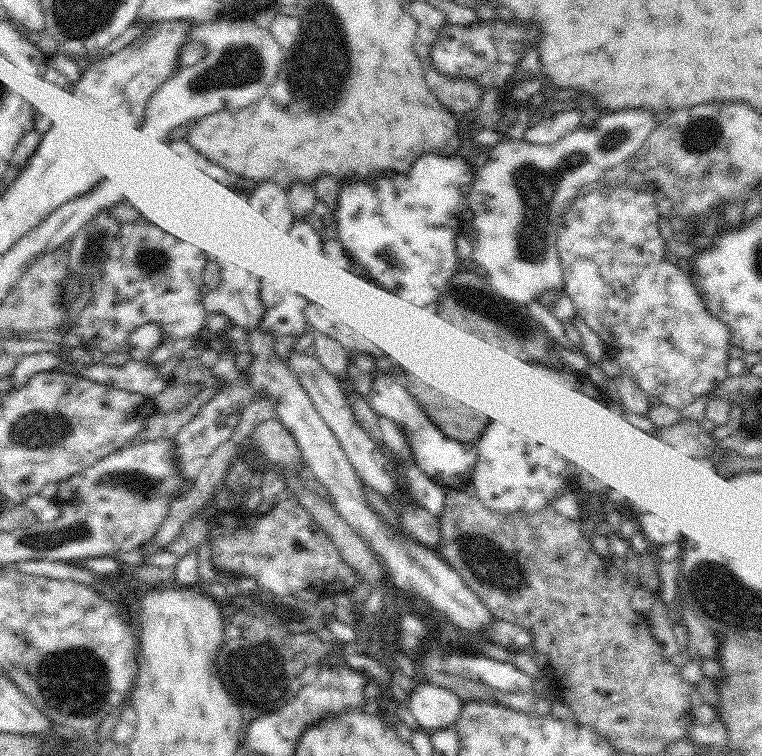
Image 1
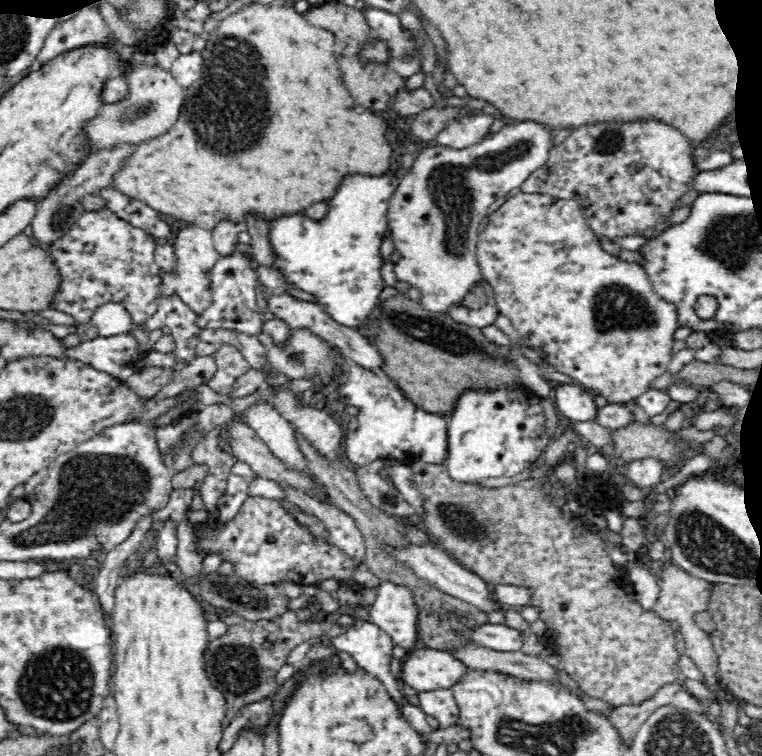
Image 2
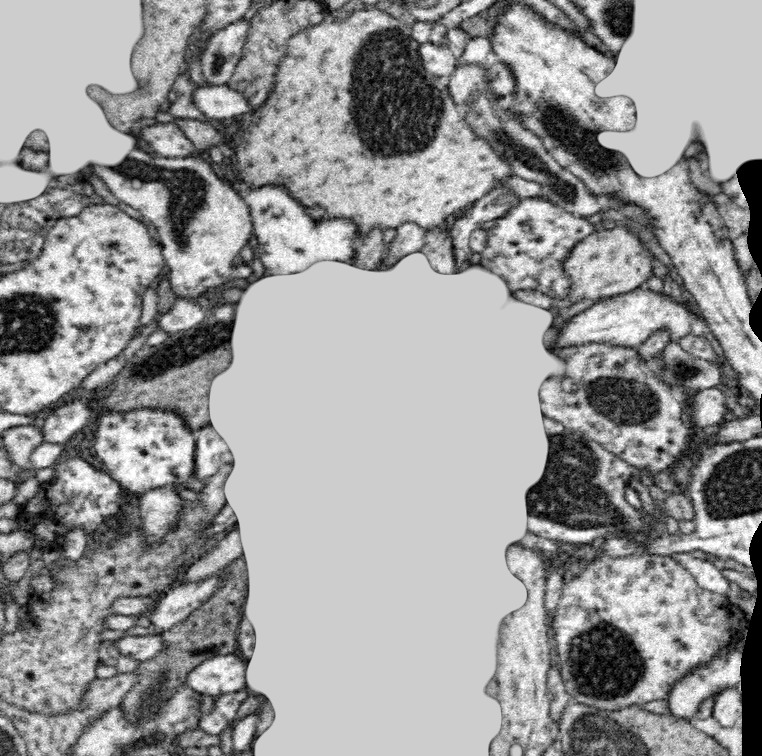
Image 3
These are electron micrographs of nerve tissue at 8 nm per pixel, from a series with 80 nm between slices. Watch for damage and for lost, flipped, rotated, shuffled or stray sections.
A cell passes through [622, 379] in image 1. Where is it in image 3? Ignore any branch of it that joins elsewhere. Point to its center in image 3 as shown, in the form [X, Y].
[59, 426]

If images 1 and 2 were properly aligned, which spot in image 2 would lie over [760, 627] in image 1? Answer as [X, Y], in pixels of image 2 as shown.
[740, 569]

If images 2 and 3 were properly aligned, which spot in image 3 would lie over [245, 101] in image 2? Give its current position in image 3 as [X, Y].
[381, 94]

